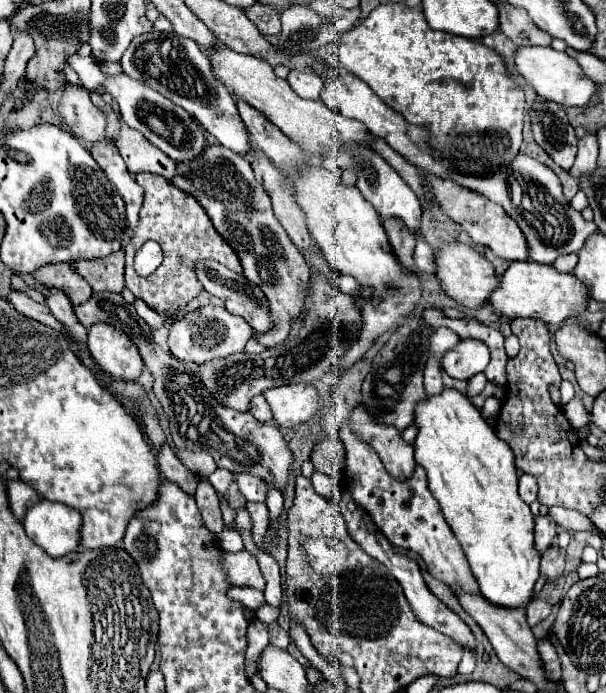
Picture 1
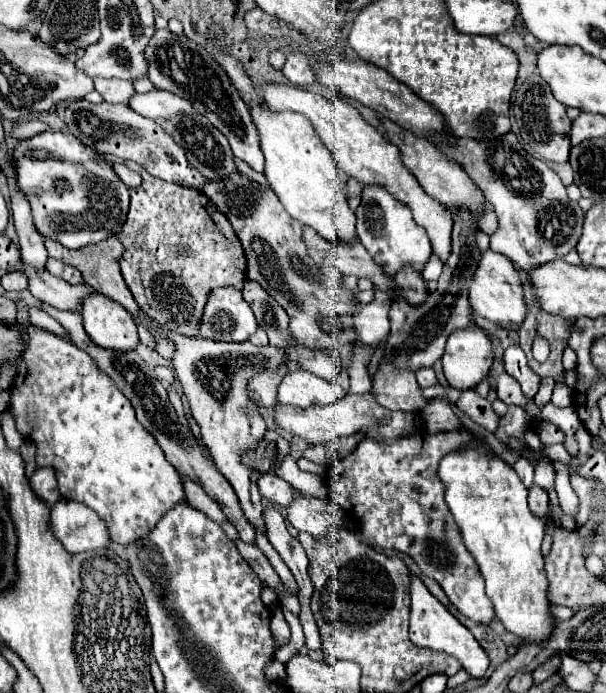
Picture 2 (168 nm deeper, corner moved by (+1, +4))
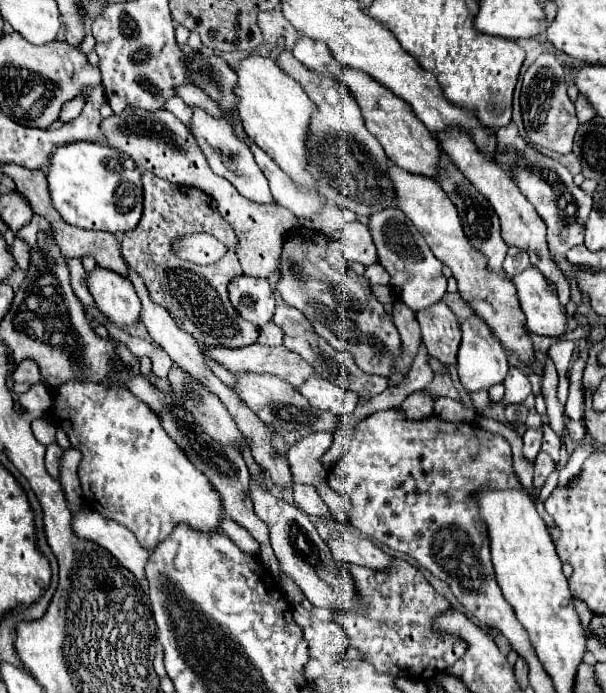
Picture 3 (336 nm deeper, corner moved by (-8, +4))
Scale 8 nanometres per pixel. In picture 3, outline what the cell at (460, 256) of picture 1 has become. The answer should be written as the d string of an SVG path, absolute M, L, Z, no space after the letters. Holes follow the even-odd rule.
M529 265L525 271L509 277L509 281L517 289L517 301L521 313L525 315L527 331L545 337L559 337L565 333L565 309L547 289L547 283L543 275L539 275L537 267Z

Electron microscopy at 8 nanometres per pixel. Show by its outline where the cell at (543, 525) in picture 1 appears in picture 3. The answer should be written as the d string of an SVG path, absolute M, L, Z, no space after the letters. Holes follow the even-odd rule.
M539 453L537 455L537 461L535 461L535 477L533 477L533 485L535 485L535 491L539 493L545 485L545 481L549 479L549 475L555 471L555 463L549 455L545 453Z

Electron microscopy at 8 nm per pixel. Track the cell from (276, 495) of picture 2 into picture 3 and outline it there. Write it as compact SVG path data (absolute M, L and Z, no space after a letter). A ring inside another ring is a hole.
M295 483L293 485L293 499L295 499L295 505L307 515L317 515L317 517L329 517L331 515L331 511L327 509L327 505L323 503L323 499L319 497L319 493L313 485Z

